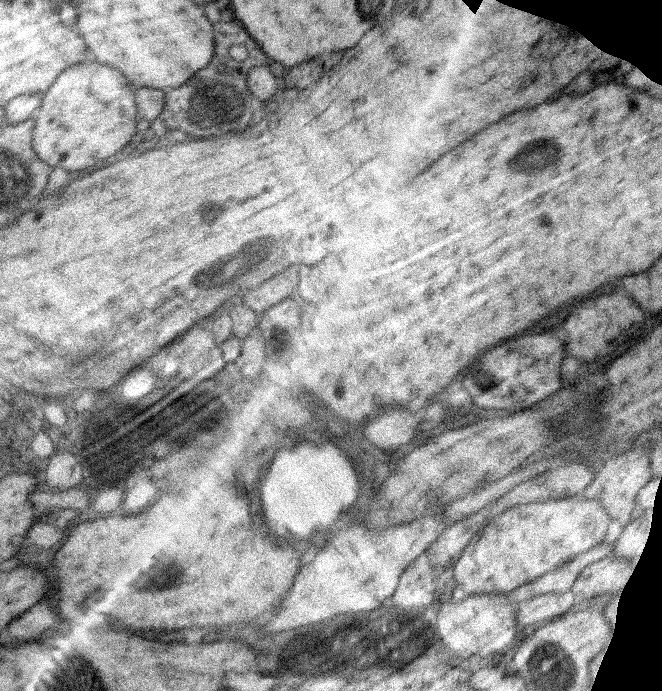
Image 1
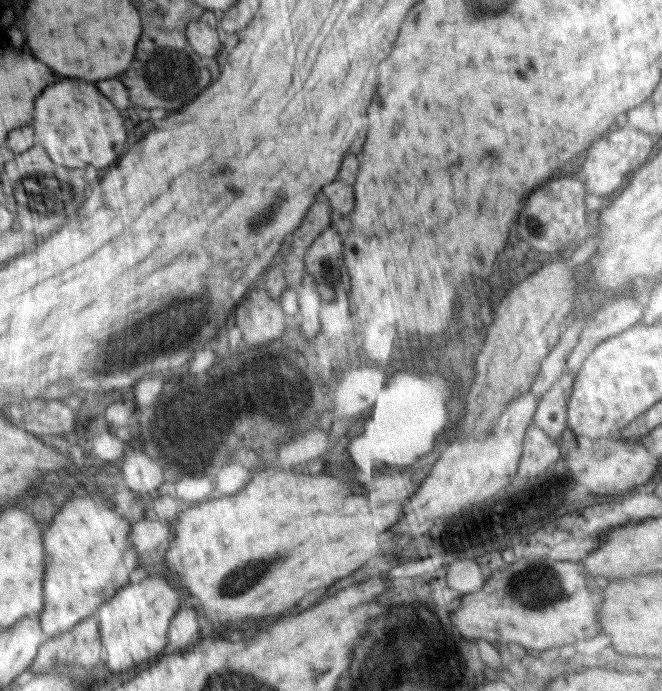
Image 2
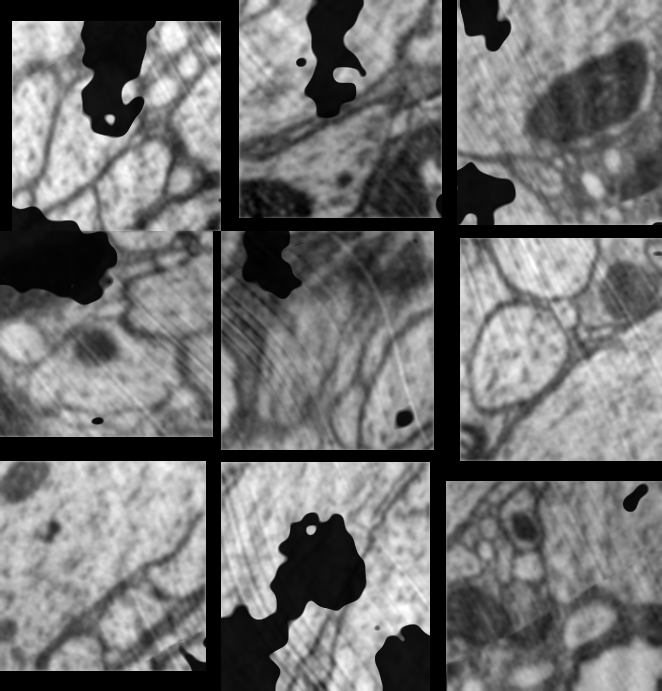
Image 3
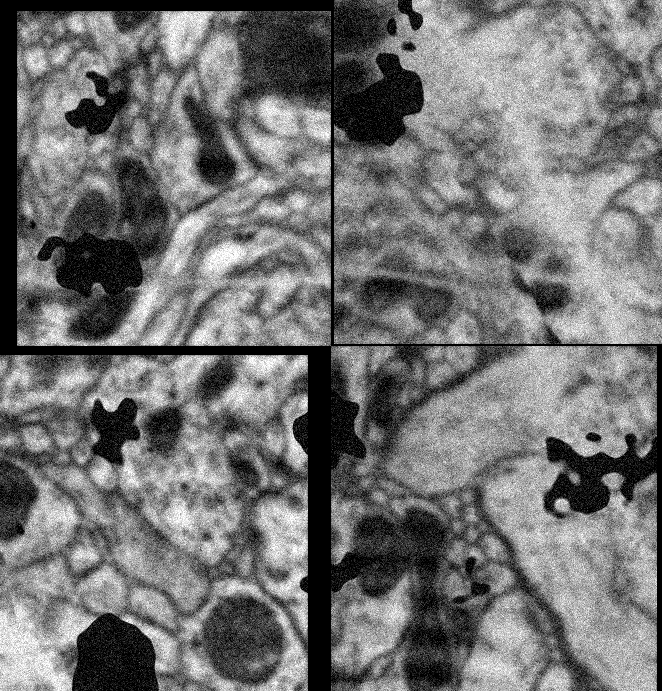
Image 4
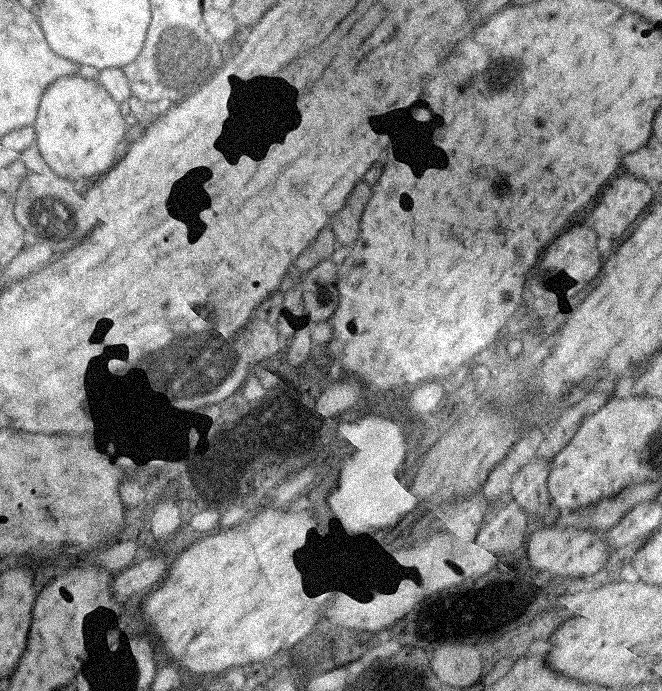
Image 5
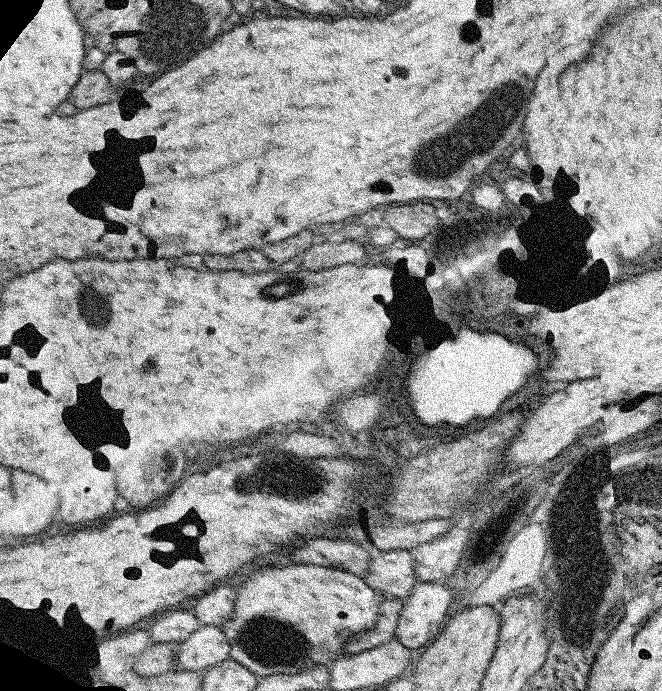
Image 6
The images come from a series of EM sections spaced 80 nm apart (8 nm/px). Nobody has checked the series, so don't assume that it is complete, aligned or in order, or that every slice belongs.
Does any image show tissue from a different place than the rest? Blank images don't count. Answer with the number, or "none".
4

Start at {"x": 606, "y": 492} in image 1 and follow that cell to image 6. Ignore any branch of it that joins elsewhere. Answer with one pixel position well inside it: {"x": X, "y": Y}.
{"x": 214, "y": 609}

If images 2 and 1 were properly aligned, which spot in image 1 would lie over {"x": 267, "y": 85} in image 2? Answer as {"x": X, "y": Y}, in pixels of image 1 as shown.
{"x": 296, "y": 151}

